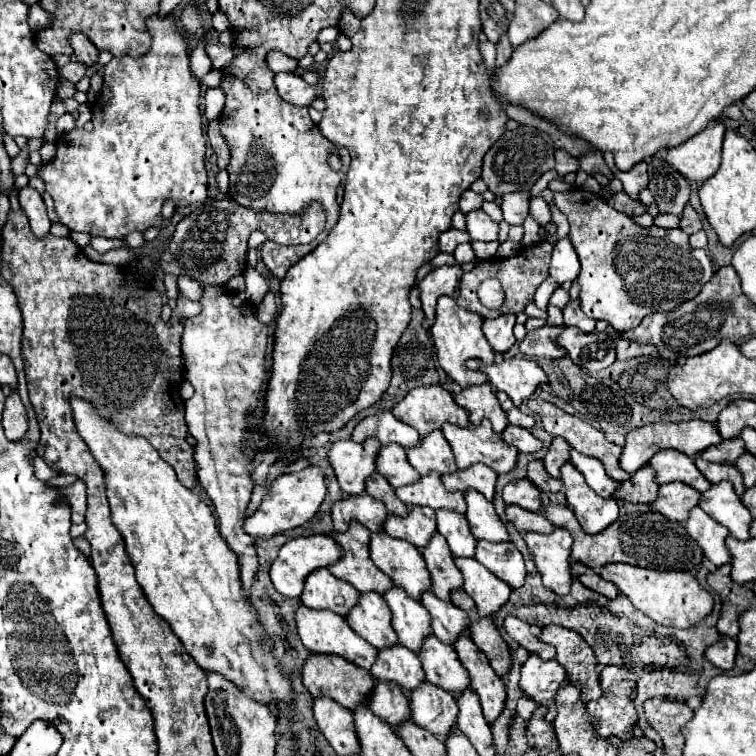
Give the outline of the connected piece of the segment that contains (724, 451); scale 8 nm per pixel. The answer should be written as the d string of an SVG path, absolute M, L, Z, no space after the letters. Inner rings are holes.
M741 437L737 439L729 439L725 443L719 443L719 445L713 445L705 451L701 451L699 455L705 459L705 461L711 461L711 463L735 463L735 459L745 453L745 443L741 443Z

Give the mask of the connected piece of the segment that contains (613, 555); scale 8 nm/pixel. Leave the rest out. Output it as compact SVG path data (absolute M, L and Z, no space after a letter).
M549 503L543 507L543 515L555 525L563 527L571 533L573 537L573 549L571 557L595 571L599 571L605 563L631 563L631 565L641 565L649 569L683 569L683 571L695 571L701 565L703 553L697 547L697 543L691 545L691 539L685 535L683 523L675 523L659 515L657 511L649 513L633 513L629 519L617 519L611 523L605 531L597 535L589 535L581 529L577 523L577 517L573 511L565 505L559 503Z

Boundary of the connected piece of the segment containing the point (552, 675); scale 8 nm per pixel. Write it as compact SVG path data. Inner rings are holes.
M531 653L521 667L519 687L537 705L543 705L549 709L545 717L549 723L555 719L555 693L565 679L567 679L567 673L555 659L543 661L539 655Z

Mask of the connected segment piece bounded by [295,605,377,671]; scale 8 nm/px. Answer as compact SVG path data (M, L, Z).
M299 605L295 609L295 621L297 621L297 633L303 641L303 645L311 651L311 653L335 653L335 655L341 655L345 657L347 661L355 663L357 667L363 667L363 669L371 669L373 665L373 659L377 657L377 649L369 643L365 643L365 639L361 639L347 623L345 623L345 617L333 613L333 611L327 611L327 609L309 609L305 605Z

